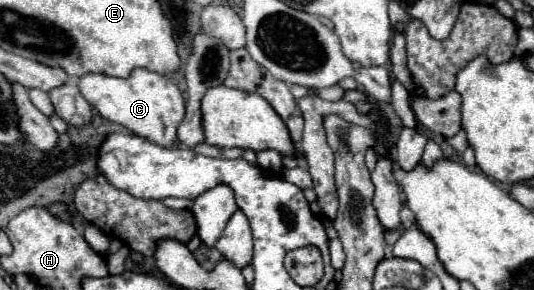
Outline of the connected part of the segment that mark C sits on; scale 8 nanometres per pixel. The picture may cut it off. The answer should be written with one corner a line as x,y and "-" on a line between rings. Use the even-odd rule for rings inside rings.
133,70
129,78
107,78
103,74
87,74
79,78
79,90
99,114
115,124
125,126
133,134
149,140
151,144
173,148
177,146
177,128
185,114
185,102
179,88
163,74
151,70

